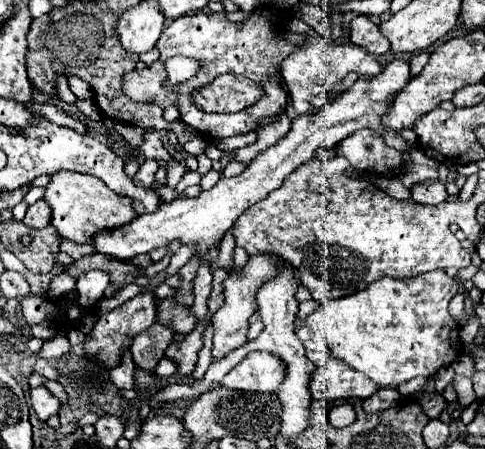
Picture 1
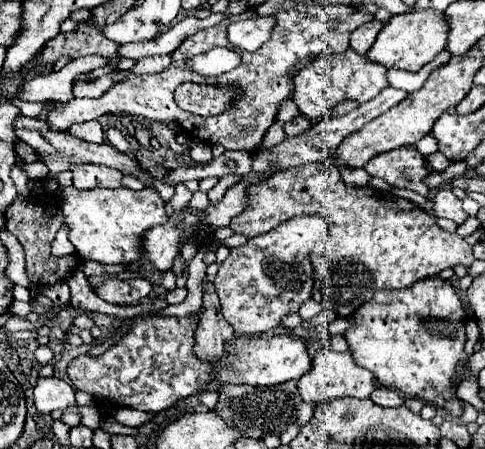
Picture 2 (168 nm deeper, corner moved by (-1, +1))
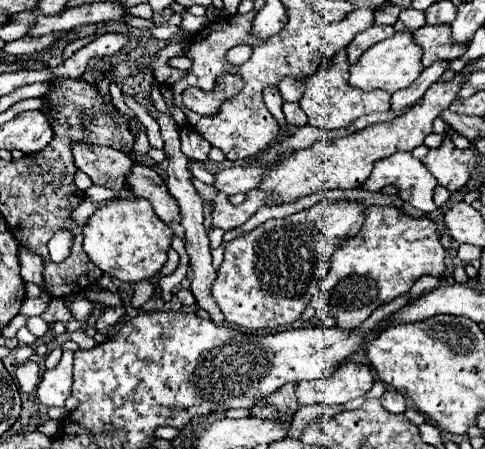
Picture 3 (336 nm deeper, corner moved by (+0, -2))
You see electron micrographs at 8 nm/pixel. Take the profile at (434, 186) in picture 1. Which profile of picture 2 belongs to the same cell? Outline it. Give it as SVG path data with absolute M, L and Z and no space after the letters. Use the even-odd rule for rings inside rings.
M439 188L433 196L433 214L439 218L449 218L457 224L463 224L467 214L461 208L461 200L453 196L449 188Z

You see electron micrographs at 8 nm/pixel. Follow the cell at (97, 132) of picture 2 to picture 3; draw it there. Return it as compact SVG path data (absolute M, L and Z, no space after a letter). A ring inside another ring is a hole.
M74 143L72 147L76 167L86 173L96 185L108 189L122 189L133 160L126 153L112 147L98 147L88 143Z

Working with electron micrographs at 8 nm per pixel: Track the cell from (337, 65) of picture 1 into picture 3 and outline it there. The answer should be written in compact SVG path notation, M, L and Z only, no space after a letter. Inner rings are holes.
M346 55L334 57L334 63L326 71L318 71L310 75L304 81L304 97L300 99L302 111L308 115L308 125L320 127L324 131L334 131L348 127L354 119L368 115L372 111L388 111L390 109L390 93L384 93L382 89L378 91L362 91L362 89L352 89L348 85L348 61Z

